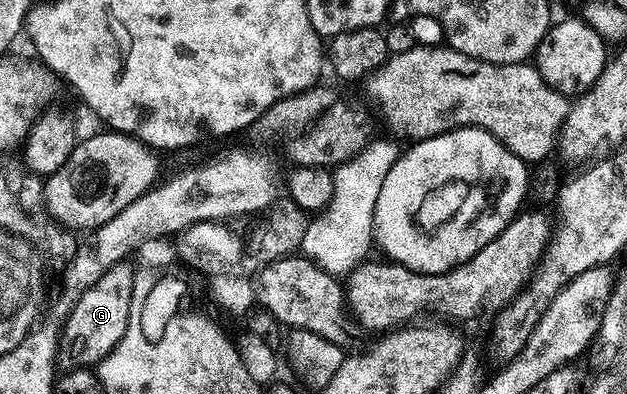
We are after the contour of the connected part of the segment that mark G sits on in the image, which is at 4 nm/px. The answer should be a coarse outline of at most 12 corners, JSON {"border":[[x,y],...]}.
{"border":[[106,269],[78,299],[59,358],[92,369],[122,341],[137,276]]}

